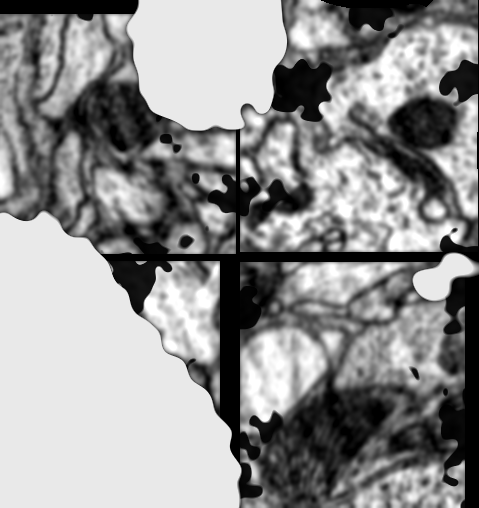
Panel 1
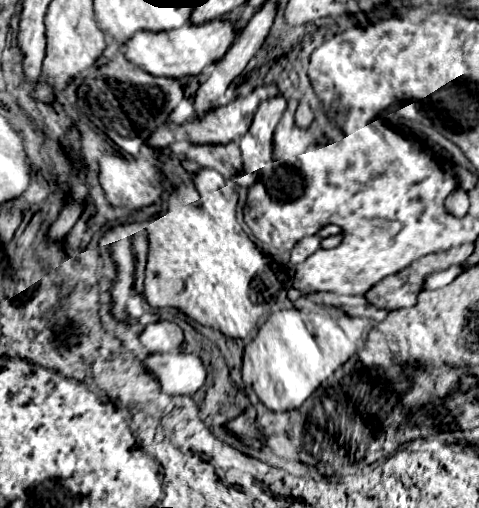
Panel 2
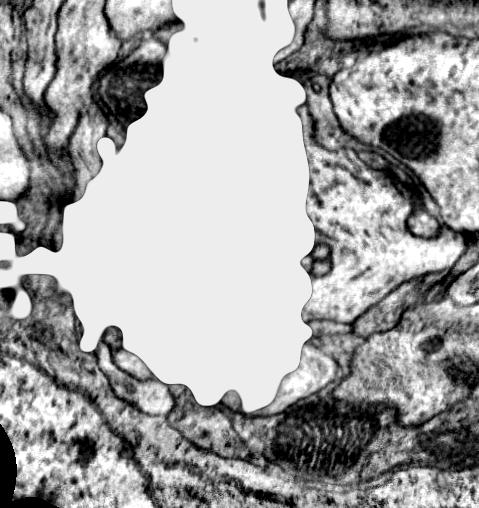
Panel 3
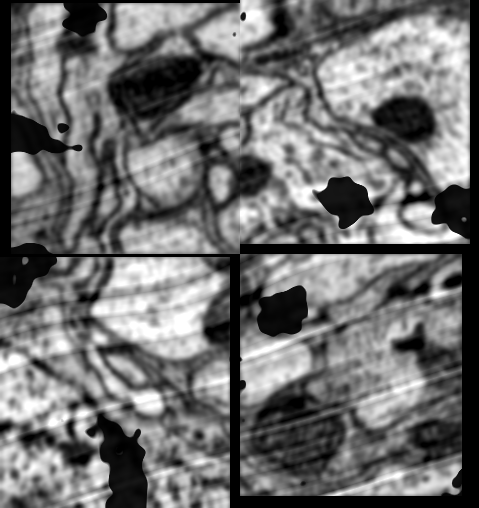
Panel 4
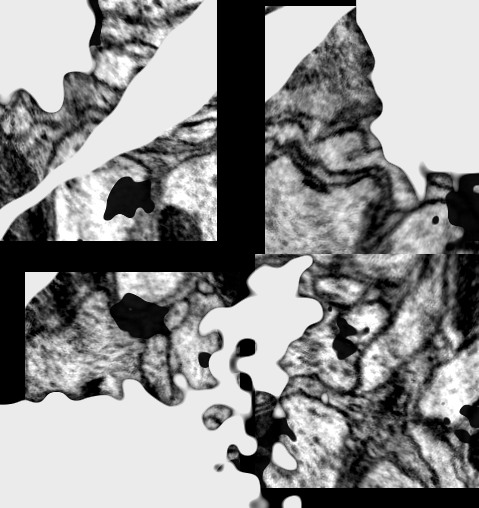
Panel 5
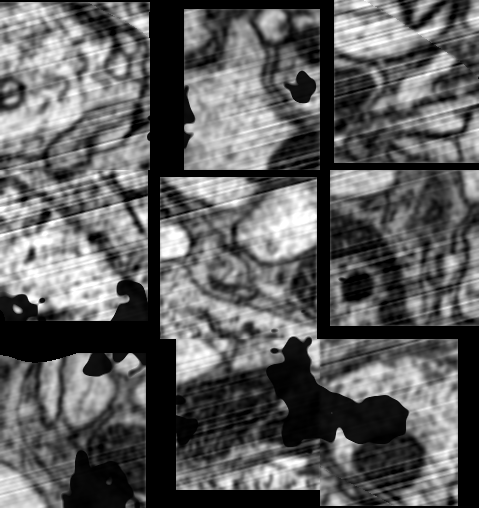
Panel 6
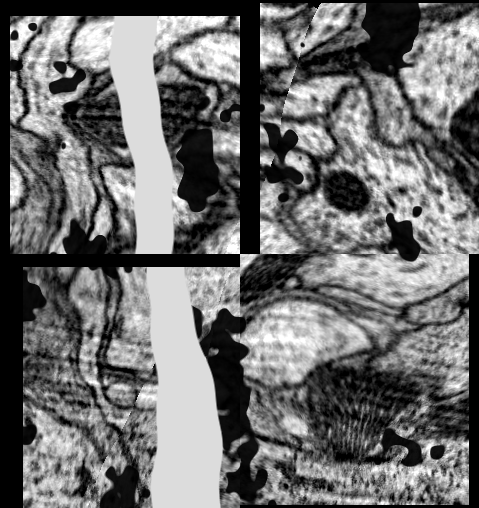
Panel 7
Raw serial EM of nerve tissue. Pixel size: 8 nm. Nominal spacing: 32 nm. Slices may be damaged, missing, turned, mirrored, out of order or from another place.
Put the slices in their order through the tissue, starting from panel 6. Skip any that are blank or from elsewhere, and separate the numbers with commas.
6, 2, 1, 7, 3, 5, 4

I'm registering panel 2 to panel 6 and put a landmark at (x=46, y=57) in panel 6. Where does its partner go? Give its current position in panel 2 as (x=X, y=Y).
(x=380, y=198)

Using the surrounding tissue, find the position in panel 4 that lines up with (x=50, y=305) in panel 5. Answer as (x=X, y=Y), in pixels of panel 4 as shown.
(x=339, y=421)

